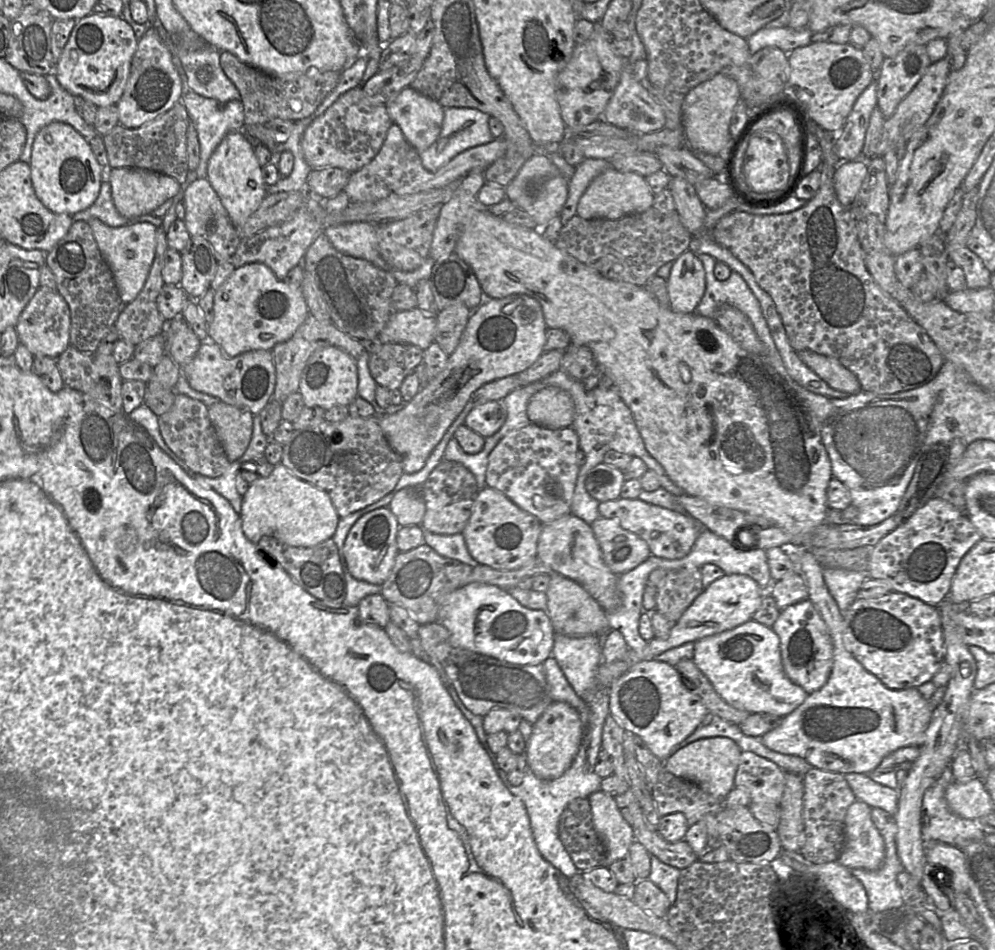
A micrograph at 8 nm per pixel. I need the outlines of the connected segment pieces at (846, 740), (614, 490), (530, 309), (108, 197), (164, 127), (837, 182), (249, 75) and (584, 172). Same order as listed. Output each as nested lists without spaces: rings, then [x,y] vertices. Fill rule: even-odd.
[[[790,546],[786,552],[799,566],[799,573],[808,587],[809,600],[819,611],[829,630],[834,648],[833,667],[827,683],[820,690],[809,694],[797,709],[782,718],[777,728],[763,735],[760,740],[770,750],[799,756],[819,770],[843,775],[868,774],[891,752],[905,746],[919,747],[924,741],[925,730],[934,709],[917,688],[889,689],[854,658],[845,646],[843,613],[826,586],[823,567],[808,549]]]
[[[600,463],[587,473],[584,485],[587,493],[602,503],[619,498],[621,488],[626,480],[624,471]]]
[[[512,294],[504,298],[500,298],[500,299],[495,299],[495,298],[485,299],[479,307],[477,307],[475,310],[472,310],[468,323],[463,331],[460,342],[457,348],[454,350],[454,352],[449,356],[445,369],[436,377],[432,378],[430,382],[424,388],[421,388],[419,392],[413,397],[413,399],[410,402],[406,403],[403,409],[390,415],[377,416],[378,423],[389,445],[401,458],[403,473],[413,474],[413,473],[420,471],[424,467],[432,451],[441,441],[441,439],[443,438],[448,428],[451,426],[454,420],[458,417],[458,415],[462,412],[465,405],[471,398],[472,394],[477,389],[479,389],[481,386],[491,381],[504,378],[507,376],[519,374],[525,371],[526,369],[528,369],[530,366],[532,366],[534,362],[545,351],[544,348],[545,348],[545,344],[547,340],[547,330],[548,330],[548,327],[545,323],[541,304],[535,298],[526,294]]]
[[[102,182],[95,202],[87,209],[72,215],[72,218],[73,221],[83,220],[86,222],[91,218],[98,218],[110,227],[120,227],[136,222],[149,222],[156,227],[160,227],[162,222],[161,218],[157,218],[151,214],[142,215],[134,219],[123,217],[115,208],[109,182]]]
[[[178,102],[171,109],[139,128],[125,128],[117,124],[103,136],[111,168],[133,168],[162,173],[182,185],[187,178],[187,130],[189,116],[185,106]]]
[[[859,157],[852,161],[843,161],[837,167],[834,177],[834,189],[839,202],[850,207],[867,175],[867,159]]]
[[[229,52],[220,53],[220,65],[240,93],[245,126],[264,125],[276,118],[296,122],[311,116],[337,86],[341,76],[339,71],[322,71],[317,68],[310,68],[304,73],[274,76],[241,62]]]
[[[584,158],[574,167],[575,173],[569,180],[567,199],[559,214],[563,225],[576,215],[578,202],[590,183],[612,165],[609,160]]]

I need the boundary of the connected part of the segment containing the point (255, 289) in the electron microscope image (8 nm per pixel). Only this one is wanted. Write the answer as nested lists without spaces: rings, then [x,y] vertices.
[[[249,263],[235,268],[226,281],[215,291],[213,317],[207,333],[226,357],[235,357],[254,350],[272,350],[278,343],[289,340],[309,315],[301,288],[291,288],[262,263]]]

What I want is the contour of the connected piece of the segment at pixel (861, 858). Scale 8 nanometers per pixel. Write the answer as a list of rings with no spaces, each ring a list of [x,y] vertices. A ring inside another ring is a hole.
[[[856,799],[845,816],[846,841],[837,862],[850,870],[878,869],[885,857],[884,840],[871,819],[871,807]]]

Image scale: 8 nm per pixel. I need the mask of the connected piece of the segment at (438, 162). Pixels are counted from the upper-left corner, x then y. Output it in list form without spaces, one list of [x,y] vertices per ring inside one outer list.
[[[445,108],[438,138],[429,148],[418,152],[423,167],[436,172],[461,152],[492,141],[490,117],[474,108]]]

